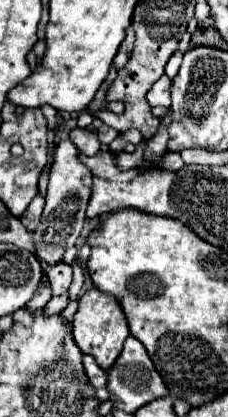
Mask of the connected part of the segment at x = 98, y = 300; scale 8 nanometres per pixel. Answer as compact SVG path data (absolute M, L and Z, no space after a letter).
M93 288L81 296L79 310L73 318L73 338L75 338L77 346L81 348L83 354L91 354L103 370L109 370L115 364L117 356L123 350L123 342L129 336L127 318L123 314L121 304L117 304L117 302L119 302L117 298Z

